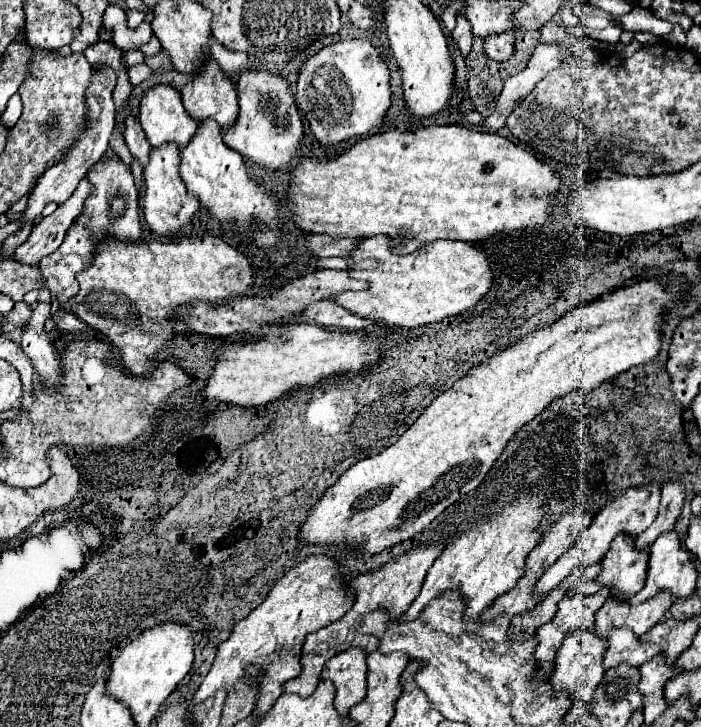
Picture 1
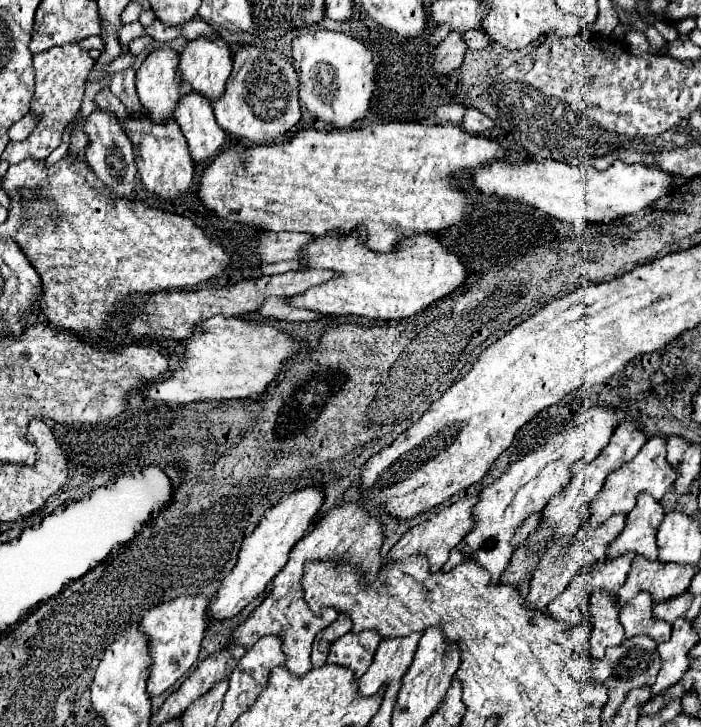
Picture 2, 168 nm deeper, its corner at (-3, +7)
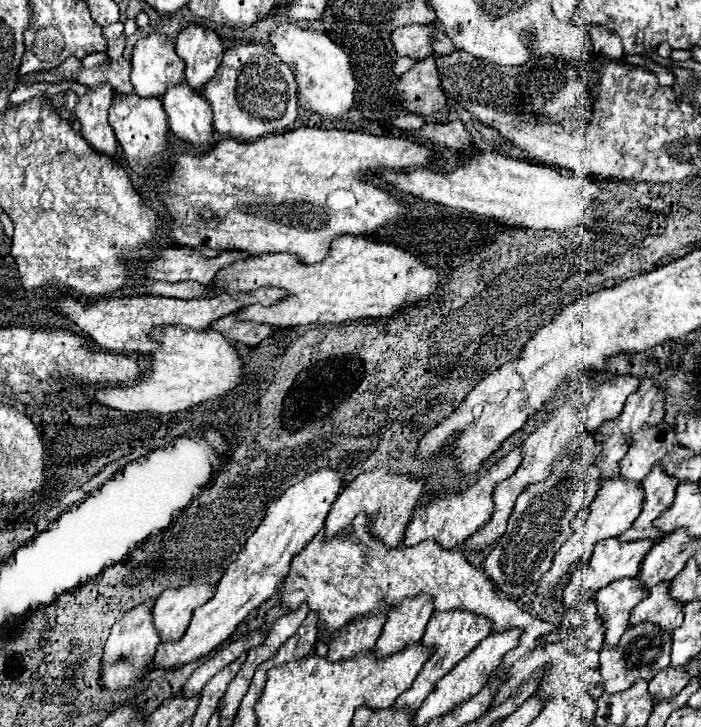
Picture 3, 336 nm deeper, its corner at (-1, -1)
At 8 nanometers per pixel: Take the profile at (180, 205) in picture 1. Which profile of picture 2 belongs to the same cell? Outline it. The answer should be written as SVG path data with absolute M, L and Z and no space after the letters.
M142 115L140 119L126 121L126 131L130 133L134 143L136 167L144 189L162 201L176 201L184 197L194 185L194 163L188 155L186 139L180 127L176 127L176 121L156 125L146 115Z

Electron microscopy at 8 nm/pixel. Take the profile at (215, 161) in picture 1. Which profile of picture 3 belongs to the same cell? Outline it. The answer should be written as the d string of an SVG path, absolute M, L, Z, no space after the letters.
M186 81L170 85L164 91L162 107L168 117L168 127L174 135L198 149L210 145L214 131L210 119L210 103Z

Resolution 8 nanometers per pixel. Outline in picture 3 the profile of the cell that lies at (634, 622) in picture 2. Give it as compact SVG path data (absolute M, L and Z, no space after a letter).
M660 583L652 587L650 595L632 609L630 625L650 621L650 623L658 623L668 631L674 631L684 619L682 607L684 607L682 603L676 603L670 597L670 583Z

